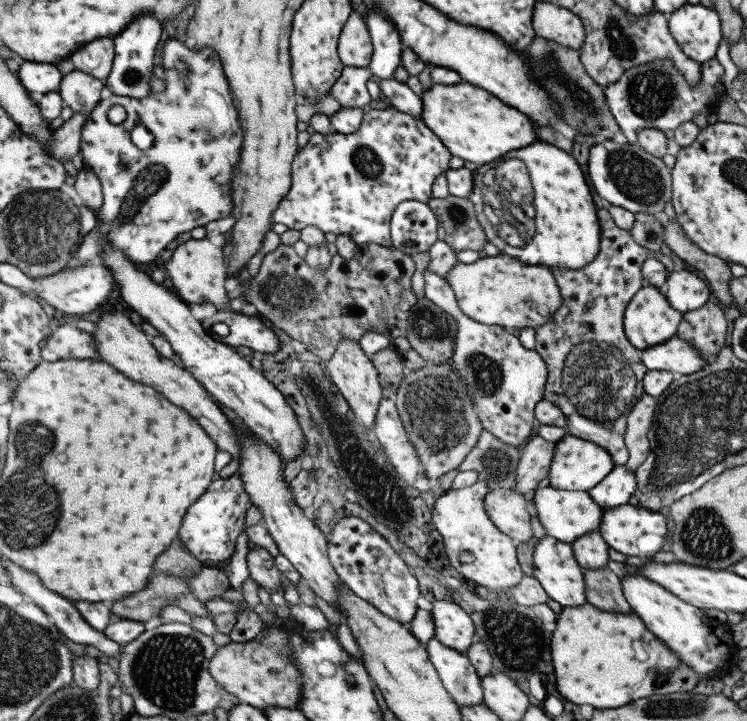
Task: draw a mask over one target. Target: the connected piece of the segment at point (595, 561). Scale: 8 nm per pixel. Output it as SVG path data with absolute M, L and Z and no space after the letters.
M596 531L577 538L571 545L577 565L582 570L596 570L606 568L609 546Z

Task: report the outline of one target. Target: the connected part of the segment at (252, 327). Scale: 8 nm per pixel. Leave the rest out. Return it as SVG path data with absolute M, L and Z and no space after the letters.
M217 310L209 318L200 321L203 330L213 336L211 326L215 322L224 322L229 329L225 337L217 336L215 339L227 346L246 346L252 352L274 354L279 348L279 340L274 332L264 326L256 315L243 315L232 310Z

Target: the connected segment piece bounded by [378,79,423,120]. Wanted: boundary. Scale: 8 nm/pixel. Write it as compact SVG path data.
M381 79L378 86L380 95L386 97L390 106L393 106L395 109L399 110L399 112L409 114L409 116L421 120L421 112L419 112L419 110L423 110L421 98L415 96L406 84L400 84L394 79Z

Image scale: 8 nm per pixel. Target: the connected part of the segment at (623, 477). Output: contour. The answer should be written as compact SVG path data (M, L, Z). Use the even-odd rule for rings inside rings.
M615 465L613 470L587 493L592 502L603 509L611 509L632 503L633 490L636 490L636 475L624 465Z

